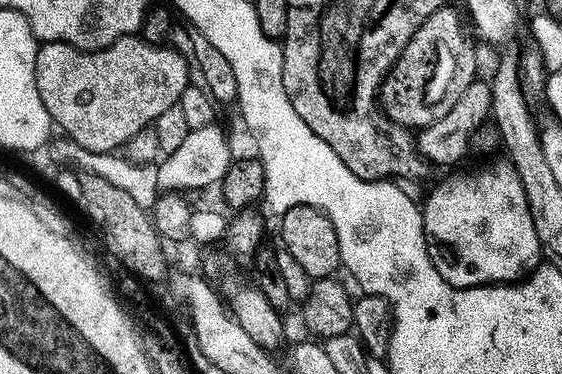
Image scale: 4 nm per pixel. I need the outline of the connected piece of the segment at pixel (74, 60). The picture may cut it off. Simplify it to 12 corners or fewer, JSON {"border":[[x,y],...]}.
{"border":[[139,35],[36,50],[53,125],[116,152],[189,91],[188,61]]}

